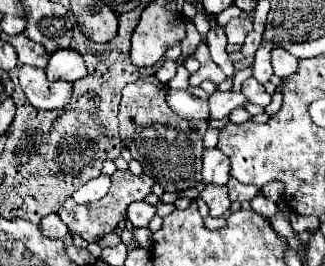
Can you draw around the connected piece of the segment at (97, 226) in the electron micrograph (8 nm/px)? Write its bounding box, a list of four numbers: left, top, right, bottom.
[57,171,153,241]

